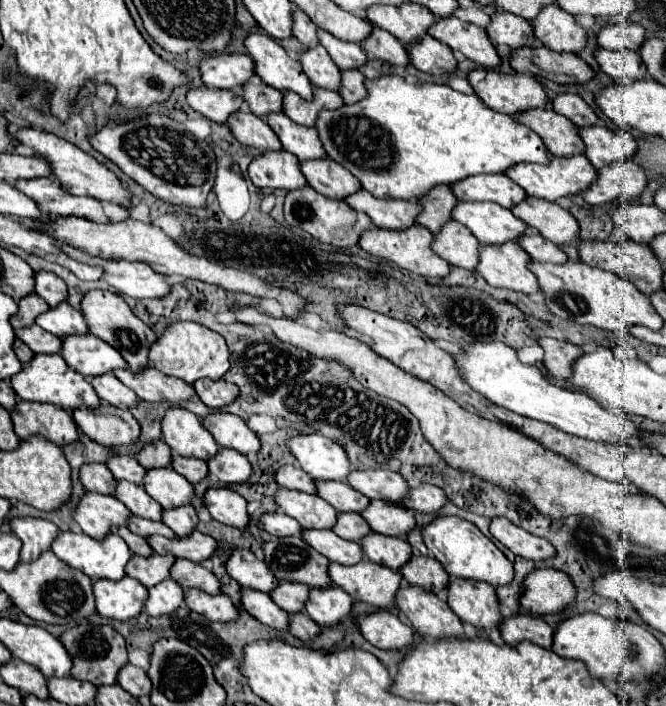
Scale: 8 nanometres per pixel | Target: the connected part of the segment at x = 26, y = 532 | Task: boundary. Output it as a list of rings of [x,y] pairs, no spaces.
[[[15,517],[11,521],[11,529],[23,541],[21,561],[25,563],[39,559],[45,551],[49,551],[53,545],[53,539],[59,535],[59,529],[55,523],[33,519],[33,517]]]

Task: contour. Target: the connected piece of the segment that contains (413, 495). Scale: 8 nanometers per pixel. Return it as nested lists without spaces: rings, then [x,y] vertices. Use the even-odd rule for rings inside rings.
[[[419,485],[417,489],[409,491],[403,503],[405,507],[419,513],[437,513],[447,505],[447,495],[437,485]]]

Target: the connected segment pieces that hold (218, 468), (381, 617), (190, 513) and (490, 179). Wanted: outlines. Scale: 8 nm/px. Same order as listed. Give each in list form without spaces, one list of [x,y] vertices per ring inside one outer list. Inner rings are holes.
[[[221,449],[207,465],[209,465],[211,477],[217,477],[217,481],[225,485],[245,483],[253,473],[249,459],[243,453],[233,449]]]
[[[379,611],[357,619],[363,637],[379,649],[407,649],[415,641],[413,627],[399,621],[395,613]]]
[[[183,505],[177,509],[163,511],[163,523],[167,527],[171,527],[177,537],[187,537],[199,523],[199,517],[197,517],[197,511],[193,509],[193,505]]]
[[[473,175],[463,183],[451,185],[459,201],[493,201],[505,209],[513,209],[527,195],[507,175]]]

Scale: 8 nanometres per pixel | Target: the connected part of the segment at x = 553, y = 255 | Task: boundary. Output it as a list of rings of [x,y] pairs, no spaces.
[[[539,233],[523,235],[519,239],[519,245],[531,255],[533,261],[539,261],[539,263],[557,263],[557,265],[561,265],[561,263],[569,261],[567,255],[557,245],[553,245],[551,241],[547,241]]]

